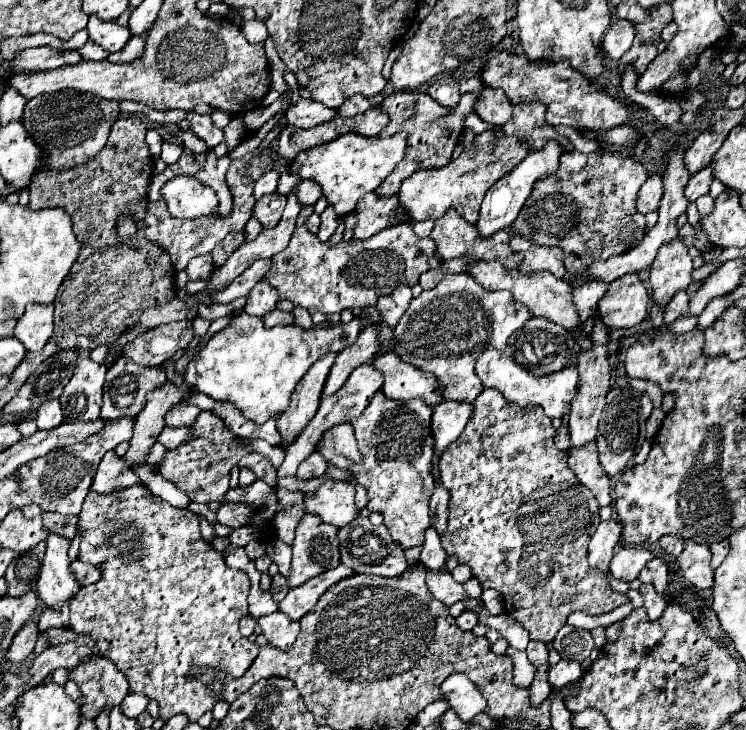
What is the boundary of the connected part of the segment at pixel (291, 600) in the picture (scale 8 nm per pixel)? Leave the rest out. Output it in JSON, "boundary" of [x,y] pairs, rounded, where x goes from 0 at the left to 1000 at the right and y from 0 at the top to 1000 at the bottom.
{"boundary":[[[454,773],[452,778],[438,781],[430,789],[417,792],[412,800],[406,800],[395,808],[387,808],[385,819],[374,825],[374,836],[382,838],[390,849],[401,849],[403,844],[409,844],[425,827],[425,822],[430,819],[430,814],[436,808],[441,808],[446,800],[452,800],[454,795],[468,792],[473,786],[476,786],[473,778],[465,778],[465,775]]]}

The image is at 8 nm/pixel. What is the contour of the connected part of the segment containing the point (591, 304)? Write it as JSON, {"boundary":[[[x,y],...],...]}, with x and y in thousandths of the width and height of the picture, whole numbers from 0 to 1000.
{"boundary":[[[798,384],[782,386],[779,392],[768,395],[768,416],[773,419],[779,444],[800,427],[800,414],[811,403],[811,397],[814,397],[814,389],[798,386]]]}

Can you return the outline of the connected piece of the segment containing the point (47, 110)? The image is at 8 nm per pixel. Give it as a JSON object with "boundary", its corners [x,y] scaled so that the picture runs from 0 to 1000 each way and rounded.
{"boundary":[[[76,126],[68,132],[42,134],[34,145],[31,173],[63,208],[58,227],[87,233],[122,219],[141,200],[149,170],[160,162],[160,156],[160,140],[133,137],[133,132],[117,132],[117,126]]]}

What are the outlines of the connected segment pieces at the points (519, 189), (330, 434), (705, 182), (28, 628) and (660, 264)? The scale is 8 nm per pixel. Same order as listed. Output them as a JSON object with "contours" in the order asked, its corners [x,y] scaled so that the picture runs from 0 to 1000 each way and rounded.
{"contours":[[[[733,195],[733,200],[728,205],[720,205],[720,208],[712,208],[698,225],[696,230],[690,230],[685,238],[674,241],[661,258],[658,263],[653,263],[647,279],[645,279],[645,290],[642,290],[642,304],[639,304],[639,312],[645,318],[645,323],[658,323],[664,321],[666,315],[674,315],[674,312],[682,312],[688,304],[690,304],[690,296],[696,293],[696,288],[701,285],[704,274],[709,271],[712,266],[712,258],[717,252],[717,247],[723,244],[733,244],[739,238],[747,236],[749,230],[749,211],[752,211],[752,200],[747,195]]],[[[460,578],[460,581],[452,581],[449,586],[436,589],[433,600],[425,605],[422,616],[428,622],[433,622],[433,627],[441,636],[446,636],[457,644],[465,644],[473,633],[484,630],[471,578]]],[[[948,227],[948,230],[942,230],[940,236],[934,236],[924,244],[924,252],[918,258],[918,271],[924,277],[932,277],[937,268],[950,263],[953,249],[956,249],[956,236],[953,236],[953,227]]],[[[39,849],[39,852],[23,866],[23,871],[17,874],[17,882],[15,882],[12,893],[7,896],[7,907],[12,907],[12,910],[28,910],[31,904],[36,904],[39,896],[44,893],[44,888],[47,888],[50,871],[52,871],[50,852]]],[[[910,326],[889,334],[870,375],[875,411],[891,422],[905,400],[921,397],[926,389],[926,370],[926,351]]]]}

